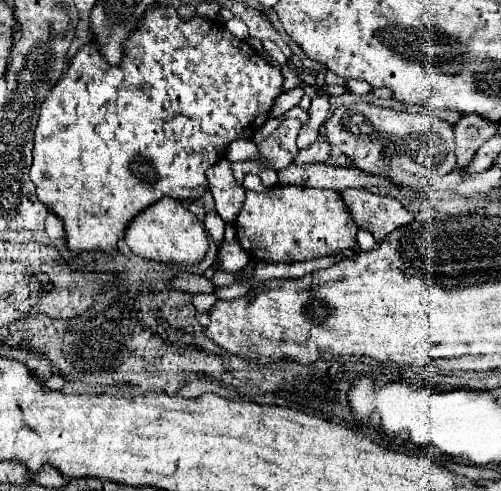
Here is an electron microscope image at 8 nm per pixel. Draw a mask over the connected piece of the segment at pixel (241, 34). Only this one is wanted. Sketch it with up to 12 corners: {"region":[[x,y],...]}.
{"region":[[237,18],[225,23],[236,37],[246,40],[248,27]]}

